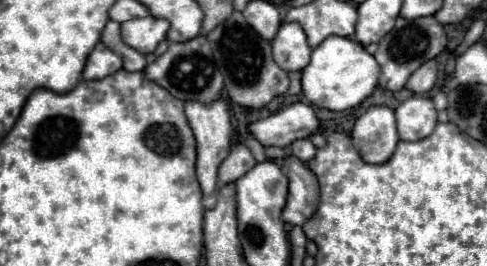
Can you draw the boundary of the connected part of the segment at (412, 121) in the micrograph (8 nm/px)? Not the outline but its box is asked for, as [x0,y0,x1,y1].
[396,95,436,141]

